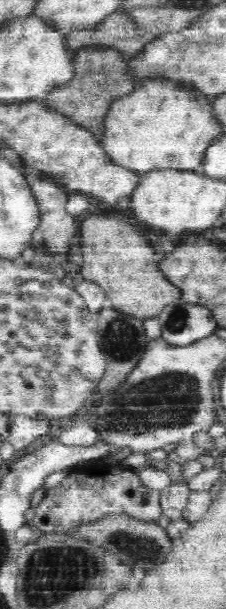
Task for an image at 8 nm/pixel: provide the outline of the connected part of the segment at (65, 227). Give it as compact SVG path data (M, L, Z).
M37 179L31 185L33 197L40 215L39 231L43 234L46 251L67 253L73 245L71 239L77 235L78 219L66 210L68 195L51 181Z

